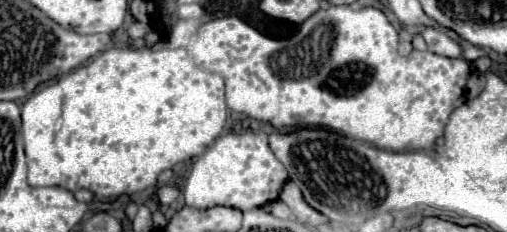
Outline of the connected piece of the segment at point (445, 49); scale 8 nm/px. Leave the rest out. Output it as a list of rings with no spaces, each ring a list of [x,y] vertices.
[[[427,27],[421,31],[421,35],[425,37],[429,51],[443,55],[443,57],[461,57],[461,51],[463,51],[461,45],[455,39],[451,39],[445,31],[441,31],[439,27]]]

